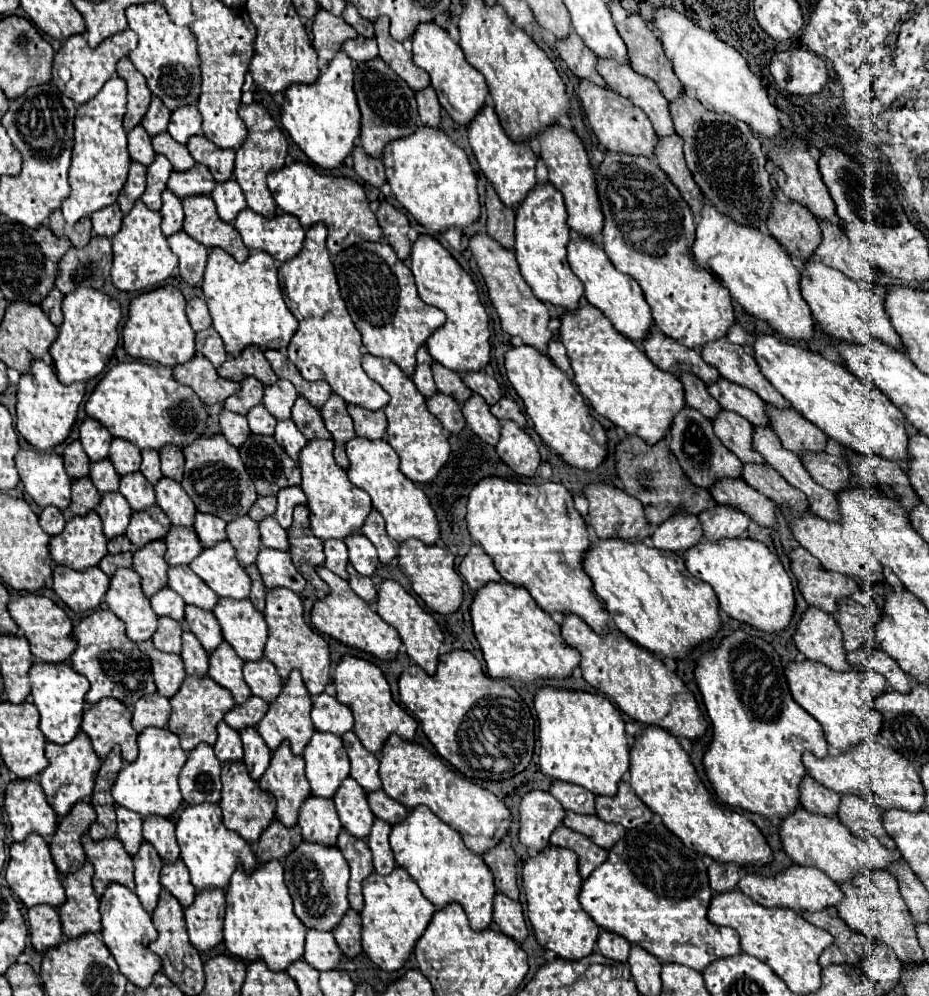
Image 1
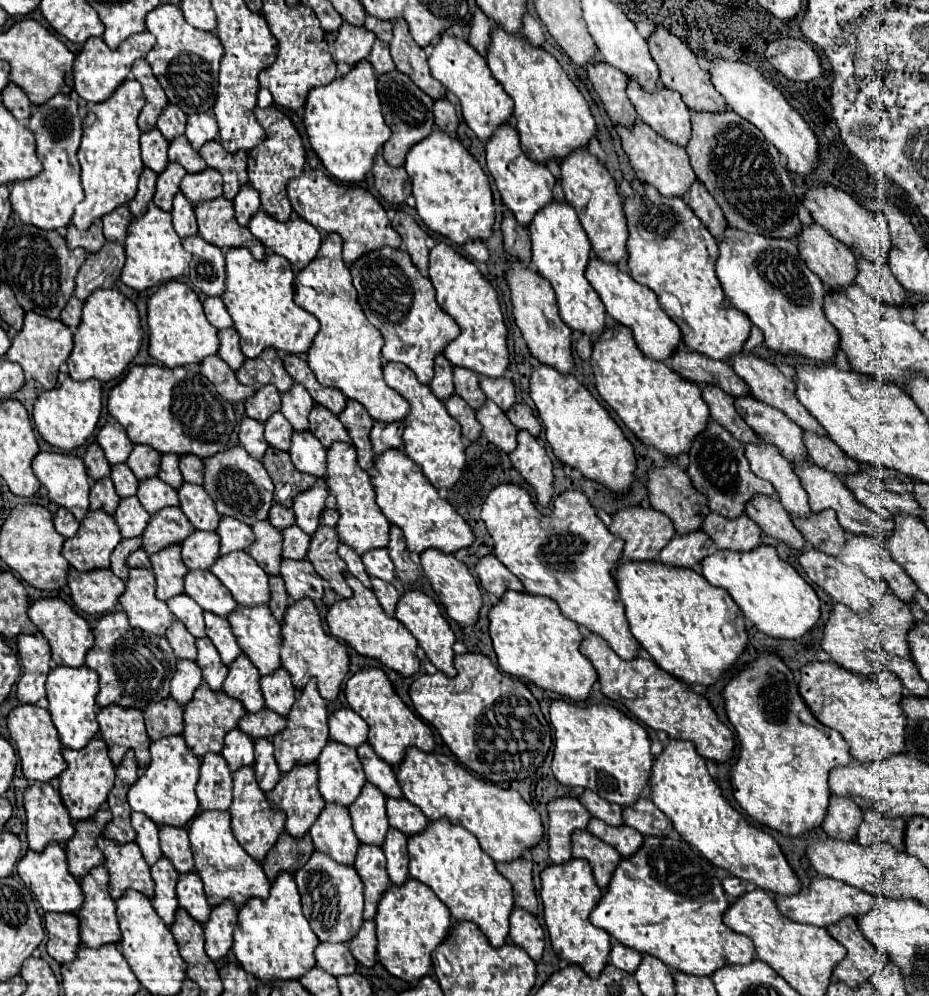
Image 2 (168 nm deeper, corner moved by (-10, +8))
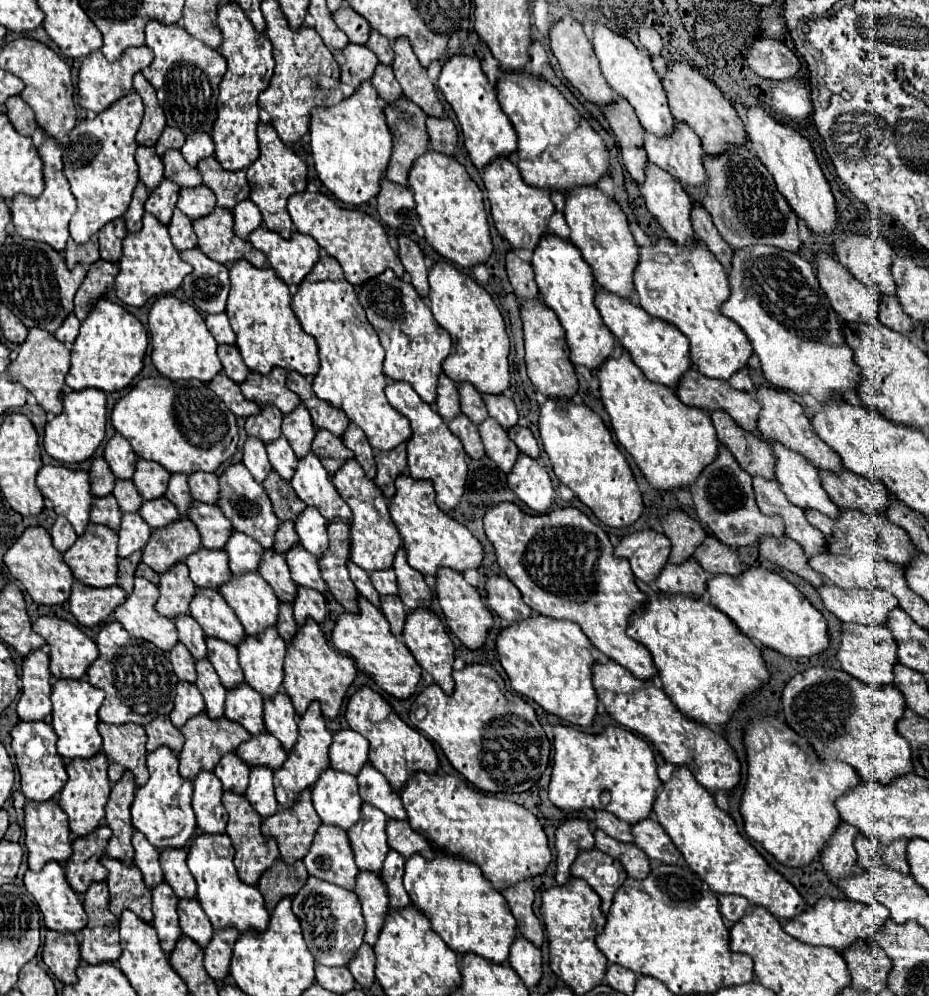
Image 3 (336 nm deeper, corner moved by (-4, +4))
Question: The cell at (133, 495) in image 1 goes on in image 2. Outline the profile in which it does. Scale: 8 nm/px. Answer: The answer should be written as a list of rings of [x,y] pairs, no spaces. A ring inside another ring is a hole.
[[[145,478],[145,482],[139,482],[139,490],[137,490],[137,498],[141,500],[143,508],[149,514],[159,512],[161,508],[167,506],[177,506],[177,490],[173,490],[169,484],[165,484],[159,478]]]

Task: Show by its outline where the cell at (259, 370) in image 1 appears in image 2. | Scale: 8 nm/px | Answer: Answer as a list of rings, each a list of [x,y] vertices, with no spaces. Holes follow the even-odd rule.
[[[271,348],[263,350],[257,360],[247,358],[241,370],[237,370],[237,378],[239,382],[253,386],[255,390],[259,390],[261,384],[275,384],[279,392],[285,392],[293,384],[293,378],[283,368],[281,356],[277,354],[277,350],[271,350]]]

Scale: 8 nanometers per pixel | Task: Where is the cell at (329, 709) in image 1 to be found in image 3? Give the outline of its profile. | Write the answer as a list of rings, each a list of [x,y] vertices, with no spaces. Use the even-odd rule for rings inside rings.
[[[339,730],[333,734],[333,744],[329,748],[331,768],[357,776],[363,764],[367,764],[367,754],[369,742],[355,730]]]

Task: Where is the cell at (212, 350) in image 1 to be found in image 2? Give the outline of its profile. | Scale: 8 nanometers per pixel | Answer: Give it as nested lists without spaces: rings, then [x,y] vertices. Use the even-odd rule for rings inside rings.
[[[235,328],[219,330],[219,352],[217,352],[233,370],[239,370],[245,356],[239,348],[239,334]]]

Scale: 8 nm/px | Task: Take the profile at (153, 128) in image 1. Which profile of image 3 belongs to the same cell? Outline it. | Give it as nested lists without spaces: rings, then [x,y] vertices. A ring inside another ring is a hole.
[[[165,128],[163,134],[161,134],[161,138],[159,138],[159,142],[155,144],[155,150],[157,150],[159,156],[163,156],[165,150],[169,150],[169,148],[177,148],[179,150],[183,146],[183,142],[185,142],[185,136],[183,136],[181,130],[177,130],[177,128]]]

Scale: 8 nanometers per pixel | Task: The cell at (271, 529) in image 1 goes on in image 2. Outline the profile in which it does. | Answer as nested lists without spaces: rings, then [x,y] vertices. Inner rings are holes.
[[[297,524],[281,530],[281,536],[283,536],[283,558],[303,560],[307,554],[311,538]]]

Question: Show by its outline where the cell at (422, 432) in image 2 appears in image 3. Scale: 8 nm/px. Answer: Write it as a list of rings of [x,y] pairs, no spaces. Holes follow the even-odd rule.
[[[391,382],[385,388],[387,400],[389,404],[399,410],[403,416],[409,418],[411,428],[413,428],[413,436],[407,442],[407,454],[409,454],[409,474],[415,480],[431,480],[435,494],[437,494],[437,506],[443,512],[451,512],[453,508],[459,506],[463,490],[465,490],[465,482],[467,482],[467,454],[459,442],[459,438],[447,428],[447,424],[443,422],[443,418],[429,406],[425,404],[415,390],[411,390],[411,386],[407,386],[405,382]]]

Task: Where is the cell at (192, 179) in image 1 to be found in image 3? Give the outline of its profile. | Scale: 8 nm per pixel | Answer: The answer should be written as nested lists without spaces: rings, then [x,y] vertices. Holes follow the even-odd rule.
[[[207,186],[199,188],[183,188],[179,192],[179,202],[177,208],[187,214],[191,220],[203,218],[215,210],[215,194]]]

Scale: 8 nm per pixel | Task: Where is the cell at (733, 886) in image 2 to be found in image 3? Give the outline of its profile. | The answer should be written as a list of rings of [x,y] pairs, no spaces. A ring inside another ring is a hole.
[[[719,896],[719,910],[721,910],[721,916],[729,920],[727,924],[739,922],[739,918],[745,916],[747,906],[749,902],[743,896]]]

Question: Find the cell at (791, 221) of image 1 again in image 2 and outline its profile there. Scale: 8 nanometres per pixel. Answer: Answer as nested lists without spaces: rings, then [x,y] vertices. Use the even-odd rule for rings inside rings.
[[[815,222],[803,226],[801,234],[797,234],[799,254],[805,264],[833,290],[839,290],[847,284],[855,282],[857,264],[855,254],[843,242],[837,242],[825,228]]]

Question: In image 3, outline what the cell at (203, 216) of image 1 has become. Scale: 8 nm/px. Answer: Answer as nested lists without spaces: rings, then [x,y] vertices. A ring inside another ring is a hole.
[[[215,208],[209,216],[195,220],[193,228],[199,238],[199,250],[219,264],[233,264],[245,258],[255,268],[263,268],[267,262],[265,254],[255,250],[251,242],[235,238],[233,214],[229,210]]]

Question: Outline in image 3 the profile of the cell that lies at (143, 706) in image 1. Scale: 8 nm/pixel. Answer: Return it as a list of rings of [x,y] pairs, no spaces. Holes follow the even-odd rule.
[[[159,716],[151,724],[147,724],[147,752],[157,750],[159,746],[167,746],[173,752],[181,752],[183,748],[183,734],[171,724],[169,716]]]

